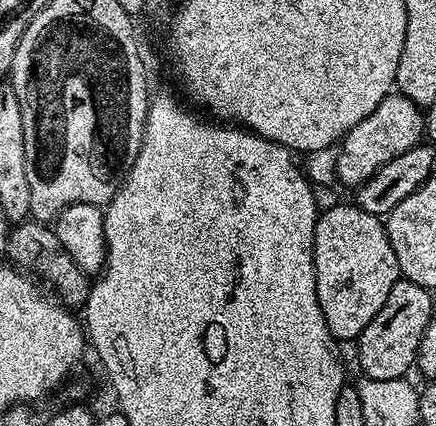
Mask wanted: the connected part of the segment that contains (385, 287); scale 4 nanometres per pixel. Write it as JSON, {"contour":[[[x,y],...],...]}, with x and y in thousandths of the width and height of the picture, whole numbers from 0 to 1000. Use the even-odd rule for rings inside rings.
{"contour":[[[817,481],[743,488],[722,528],[718,610],[732,725],[741,725],[764,793],[817,798],[833,772],[842,772],[851,744],[878,725],[888,688],[897,688],[911,657],[922,653],[876,507],[842,500]]]}

